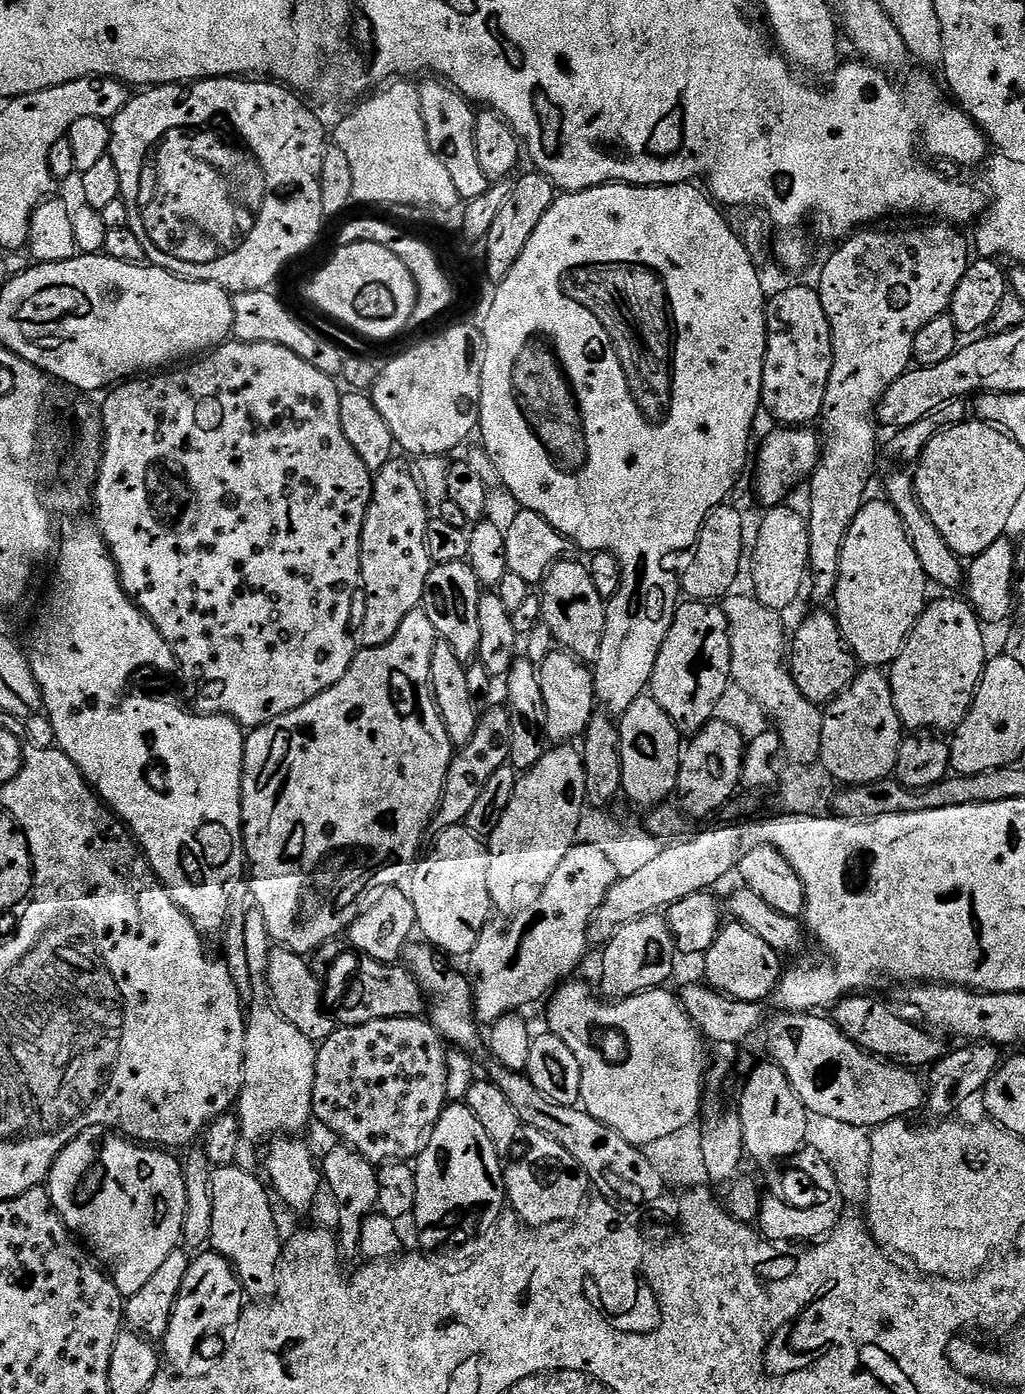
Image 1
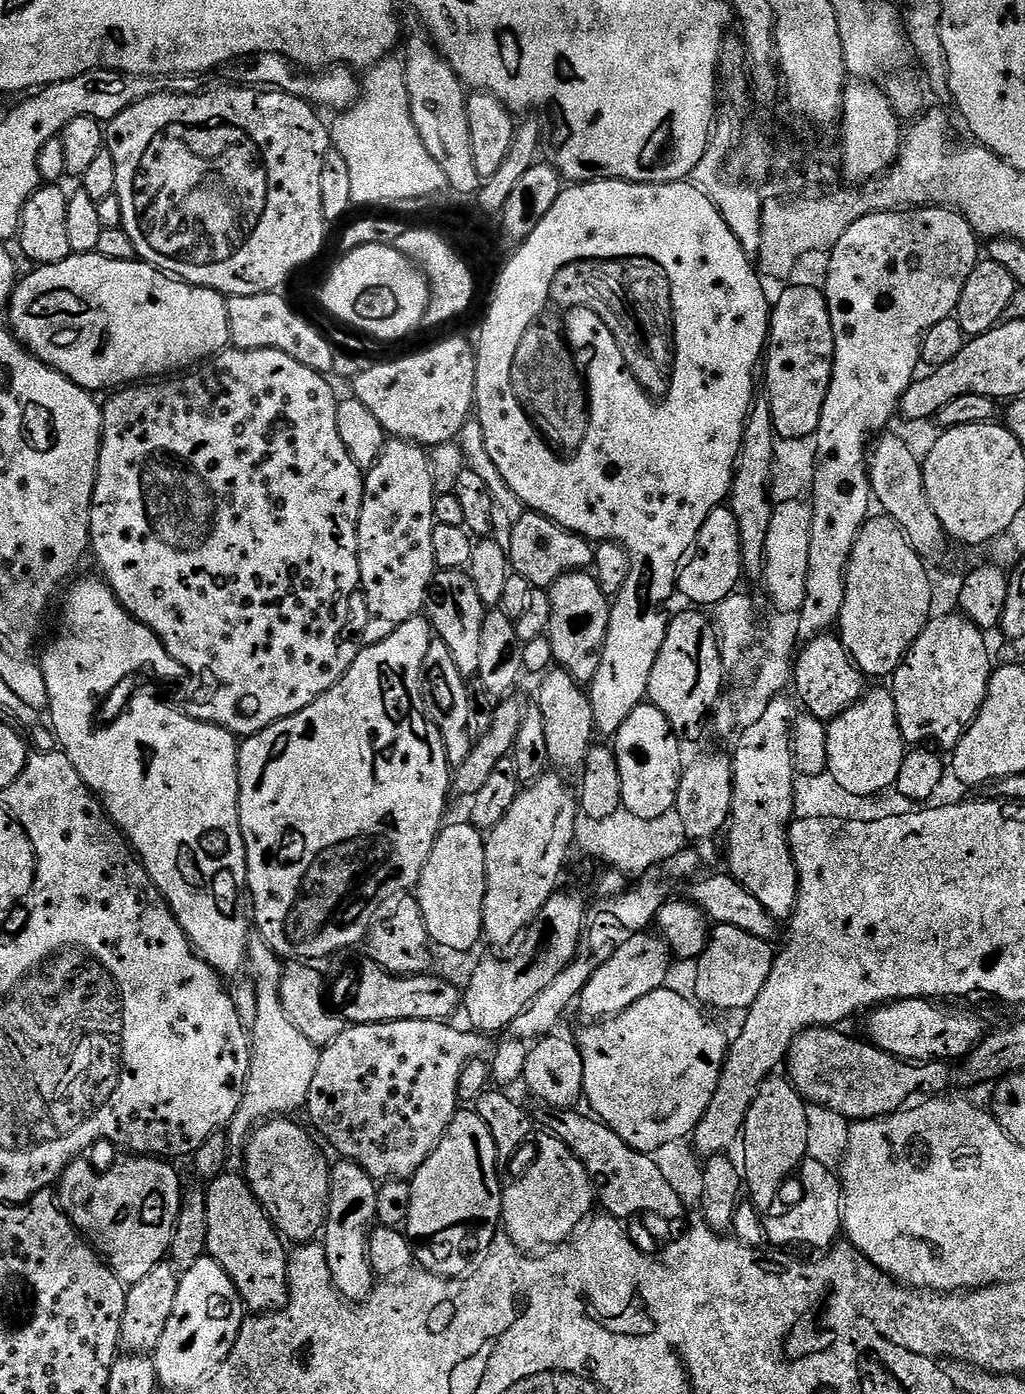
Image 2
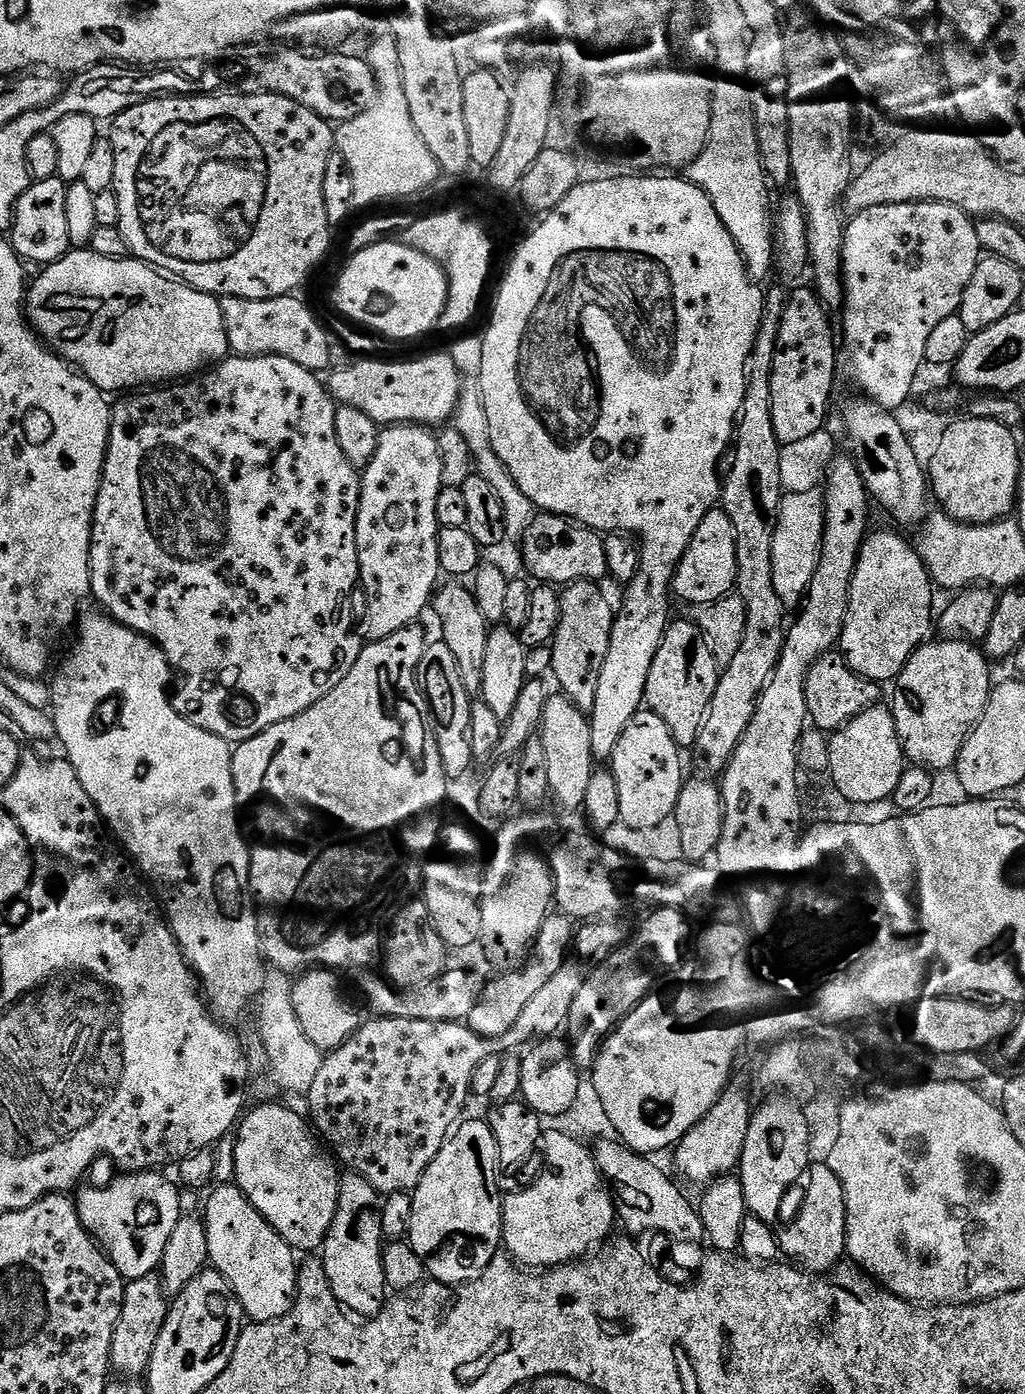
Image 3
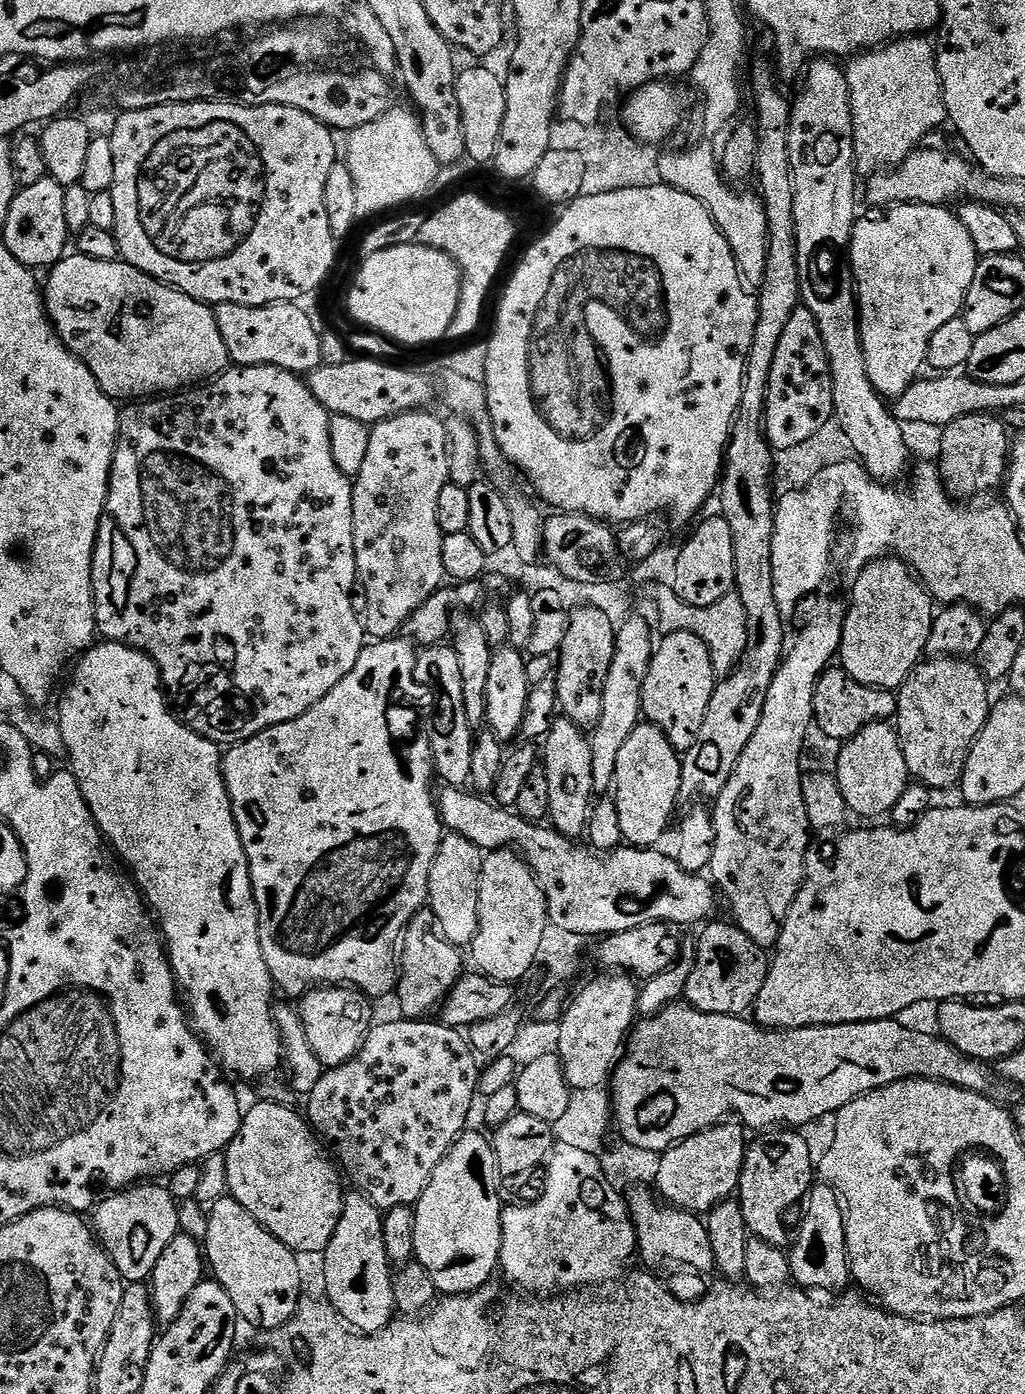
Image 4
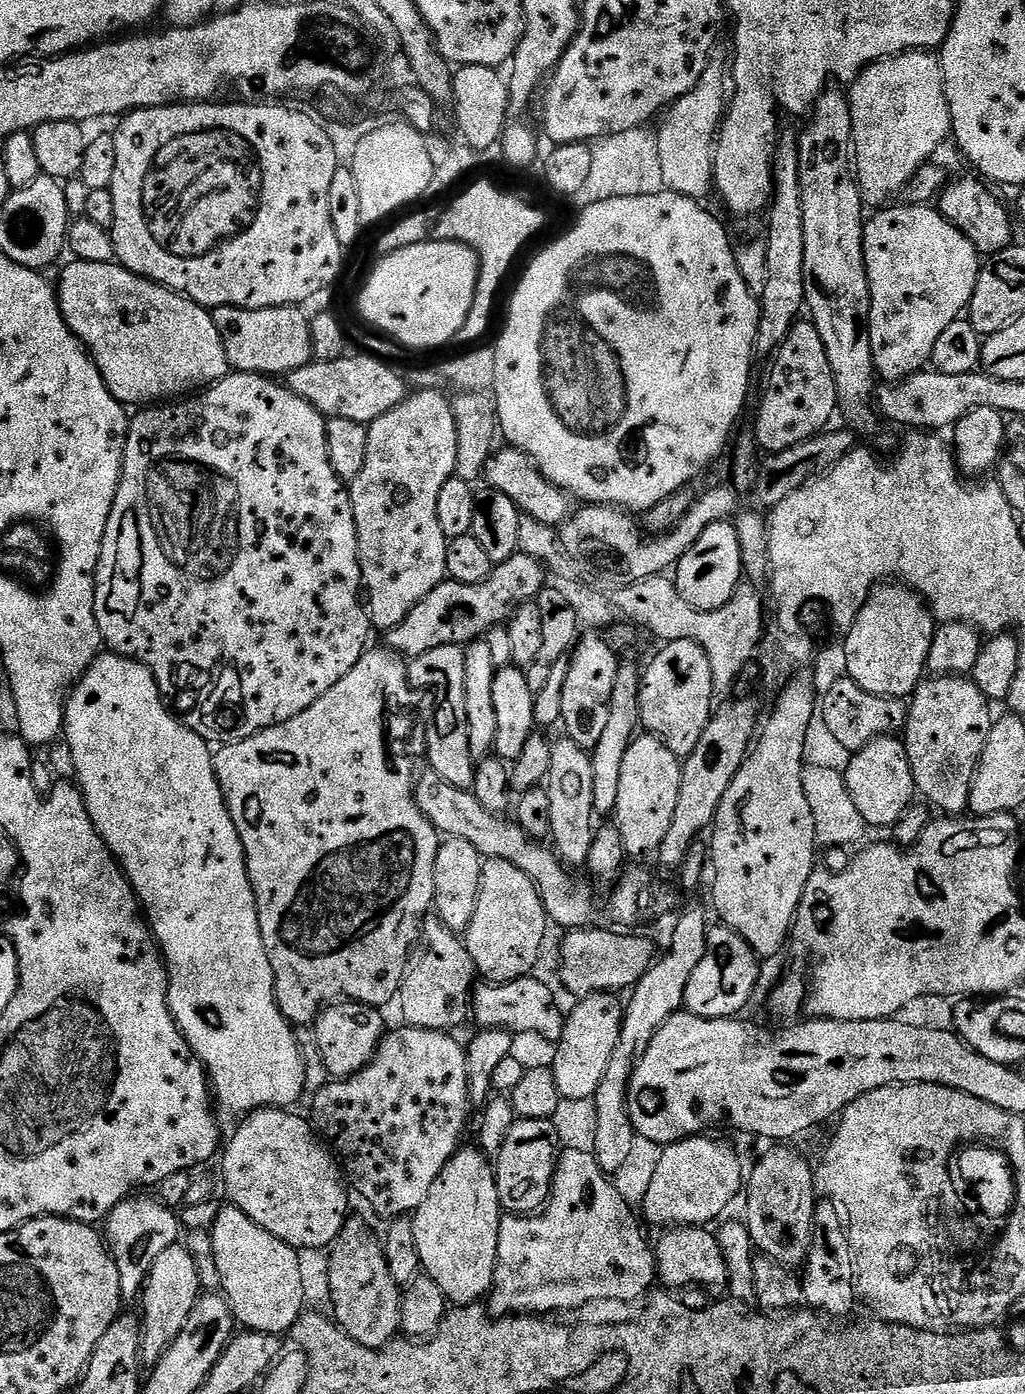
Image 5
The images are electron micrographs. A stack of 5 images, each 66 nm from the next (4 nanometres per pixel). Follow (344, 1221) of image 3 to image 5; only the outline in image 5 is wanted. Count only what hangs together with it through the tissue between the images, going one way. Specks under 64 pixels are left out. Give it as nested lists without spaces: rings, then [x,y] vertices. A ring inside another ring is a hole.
[[[348,1218],[334,1244],[328,1260],[328,1292],[332,1295],[334,1319],[350,1338],[367,1348],[383,1349],[397,1339],[400,1332],[401,1285],[390,1278],[390,1266],[384,1257],[379,1235],[368,1232],[360,1220]]]

